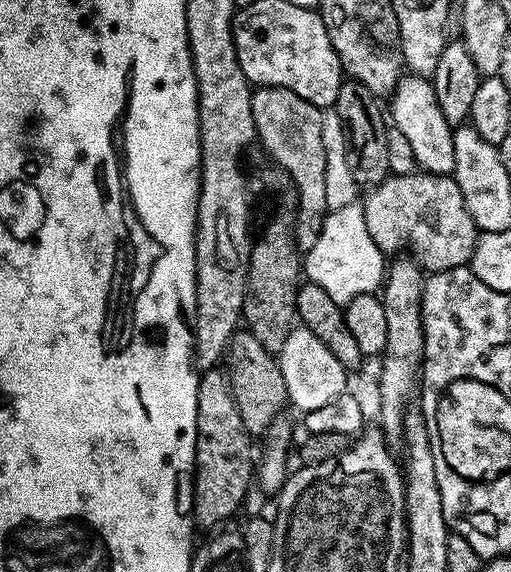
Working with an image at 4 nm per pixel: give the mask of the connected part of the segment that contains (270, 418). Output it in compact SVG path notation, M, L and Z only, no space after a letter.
M237 330L230 338L222 364L226 369L228 386L232 390L234 406L238 406L238 414L242 414L242 426L246 426L249 436L263 437L272 423L281 419L283 412L280 411L288 404L286 382L282 382L279 359L267 353L254 334L247 330Z

